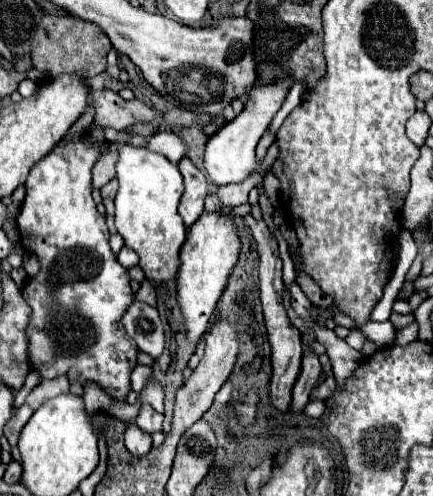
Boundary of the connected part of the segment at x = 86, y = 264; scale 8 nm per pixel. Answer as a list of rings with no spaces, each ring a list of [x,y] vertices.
[[[67,134],[51,154],[33,166],[25,182],[27,196],[17,214],[17,228],[23,248],[31,250],[41,264],[39,274],[23,288],[23,298],[31,306],[27,326],[29,362],[31,370],[39,372],[39,382],[59,376],[69,378],[69,382],[79,382],[81,386],[93,382],[113,400],[125,402],[127,394],[131,392],[129,376],[137,366],[139,348],[135,342],[131,342],[131,338],[127,338],[121,318],[135,296],[129,286],[127,270],[117,262],[109,248],[105,216],[97,212],[97,206],[91,198],[91,168],[97,158],[99,146],[95,142],[91,142],[85,134]]]

